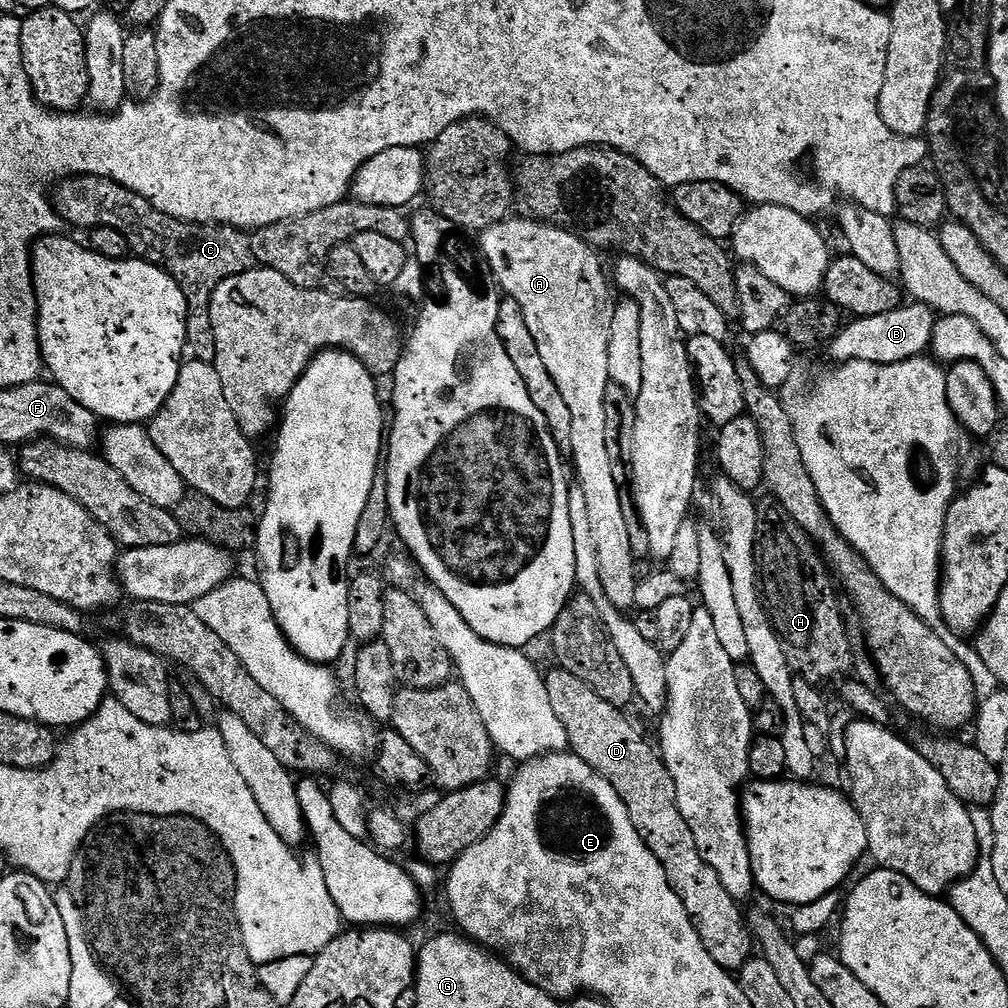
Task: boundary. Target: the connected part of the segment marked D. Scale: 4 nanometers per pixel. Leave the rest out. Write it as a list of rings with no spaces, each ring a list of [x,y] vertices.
[[[559,666],[553,667],[552,673],[544,676],[546,682],[546,694],[550,694],[550,703],[554,706],[554,714],[558,714],[558,722],[562,722],[562,727],[566,729],[568,748],[573,756],[582,758],[586,766],[590,766],[614,790],[618,790],[618,798],[626,806],[626,814],[630,814],[630,822],[634,822],[634,830],[638,830],[638,838],[646,842],[646,846],[662,862],[662,870],[666,870],[666,878],[674,890],[674,894],[686,906],[686,914],[698,930],[698,938],[702,938],[702,946],[722,966],[730,973],[735,973],[747,960],[753,959],[754,941],[748,927],[745,913],[740,913],[741,905],[730,894],[726,894],[726,886],[706,866],[702,854],[698,854],[698,845],[694,843],[694,834],[690,834],[690,826],[686,826],[686,818],[682,818],[682,810],[678,810],[678,798],[674,790],[674,778],[670,778],[670,770],[666,770],[663,760],[660,759],[659,751],[655,747],[644,742],[644,736],[624,717],[625,713],[619,708],[610,706],[610,702],[598,698],[582,678],[574,678],[566,669]]]

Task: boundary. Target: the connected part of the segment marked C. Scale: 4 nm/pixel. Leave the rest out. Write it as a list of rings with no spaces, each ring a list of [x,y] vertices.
[[[74,176],[61,179],[55,185],[50,199],[53,208],[56,209],[65,225],[73,224],[76,228],[84,228],[83,230],[94,228],[118,230],[118,234],[122,234],[122,238],[126,238],[133,257],[143,258],[148,263],[158,266],[163,272],[170,274],[170,278],[174,278],[178,282],[178,286],[188,303],[187,351],[190,353],[191,359],[201,360],[207,364],[213,363],[216,359],[214,330],[210,326],[210,302],[214,290],[219,284],[226,282],[226,278],[249,272],[252,268],[269,268],[270,270],[278,270],[278,274],[286,274],[286,278],[290,278],[290,282],[294,282],[294,286],[315,288],[321,283],[320,279],[322,281],[325,279],[328,255],[330,250],[334,250],[334,246],[347,244],[356,235],[367,232],[383,234],[385,238],[391,238],[393,242],[399,244],[404,244],[410,236],[410,220],[401,209],[360,204],[351,198],[339,200],[334,206],[314,210],[310,214],[299,216],[293,220],[283,220],[265,228],[251,230],[232,228],[228,224],[193,224],[191,220],[179,220],[162,210],[158,210],[150,202],[146,202],[146,198],[142,198],[142,194],[134,194],[134,190],[114,182],[110,176]]]

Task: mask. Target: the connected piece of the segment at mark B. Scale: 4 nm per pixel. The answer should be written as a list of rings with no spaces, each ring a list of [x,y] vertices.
[[[911,301],[883,314],[857,317],[849,321],[850,324],[847,323],[829,341],[826,351],[836,364],[862,361],[892,365],[894,362],[908,361],[912,357],[923,355],[931,347],[937,319],[932,308],[920,301]]]

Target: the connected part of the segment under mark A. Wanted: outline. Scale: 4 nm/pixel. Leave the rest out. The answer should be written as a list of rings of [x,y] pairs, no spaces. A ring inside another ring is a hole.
[[[509,218],[479,233],[481,248],[479,251],[487,267],[492,269],[492,275],[501,293],[514,298],[514,302],[522,306],[522,314],[526,314],[526,326],[530,326],[530,334],[534,334],[534,342],[538,342],[538,350],[542,353],[542,362],[546,362],[550,378],[554,378],[558,390],[562,390],[562,398],[566,398],[566,407],[570,410],[572,447],[570,459],[576,467],[575,483],[586,498],[588,525],[598,554],[598,578],[602,580],[602,590],[606,590],[606,598],[610,598],[613,606],[628,610],[634,605],[634,590],[638,583],[638,575],[636,576],[638,556],[632,551],[630,526],[626,526],[624,513],[626,500],[625,497],[620,497],[622,484],[617,480],[616,472],[610,470],[610,453],[606,451],[606,406],[604,405],[606,390],[610,383],[608,379],[610,326],[614,326],[617,301],[612,300],[613,289],[610,287],[609,277],[608,280],[604,277],[604,268],[596,257],[599,256],[597,249],[567,228],[558,228],[542,220],[519,219]]]

